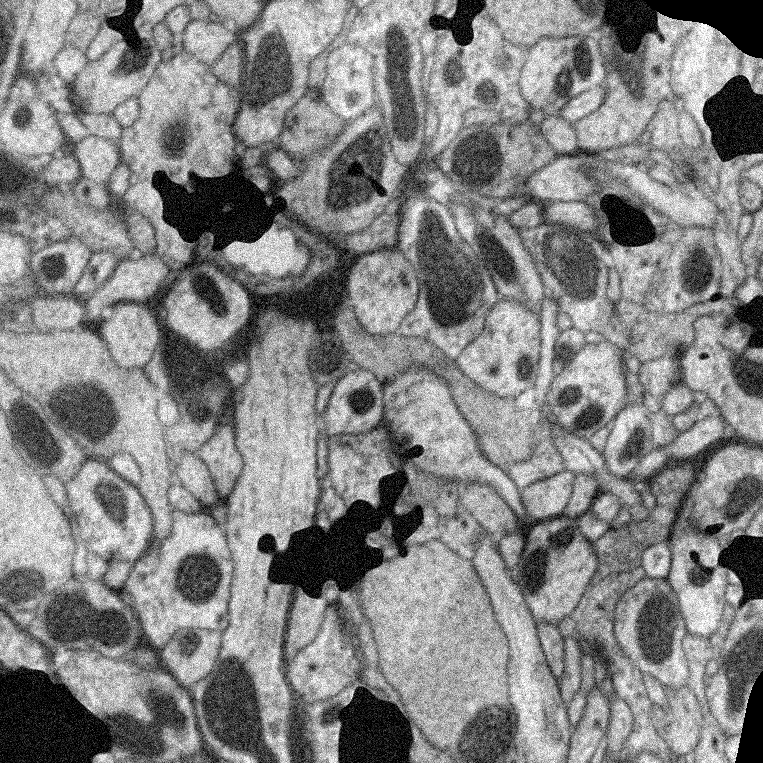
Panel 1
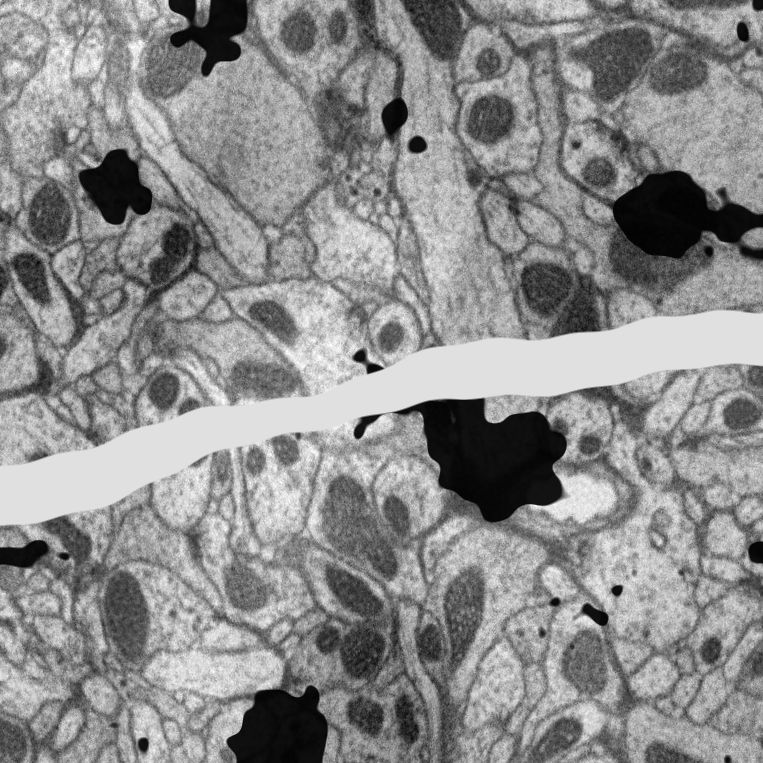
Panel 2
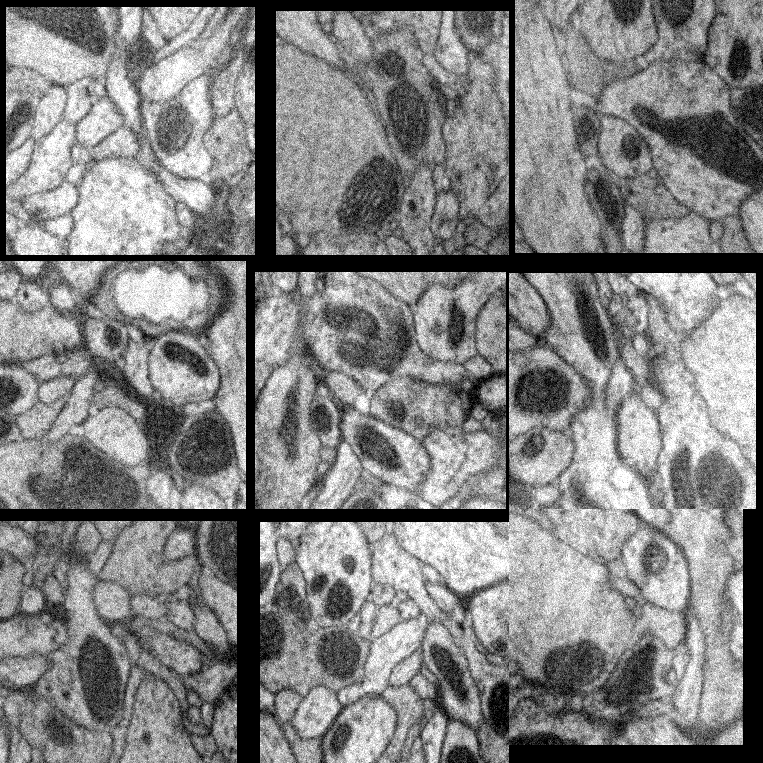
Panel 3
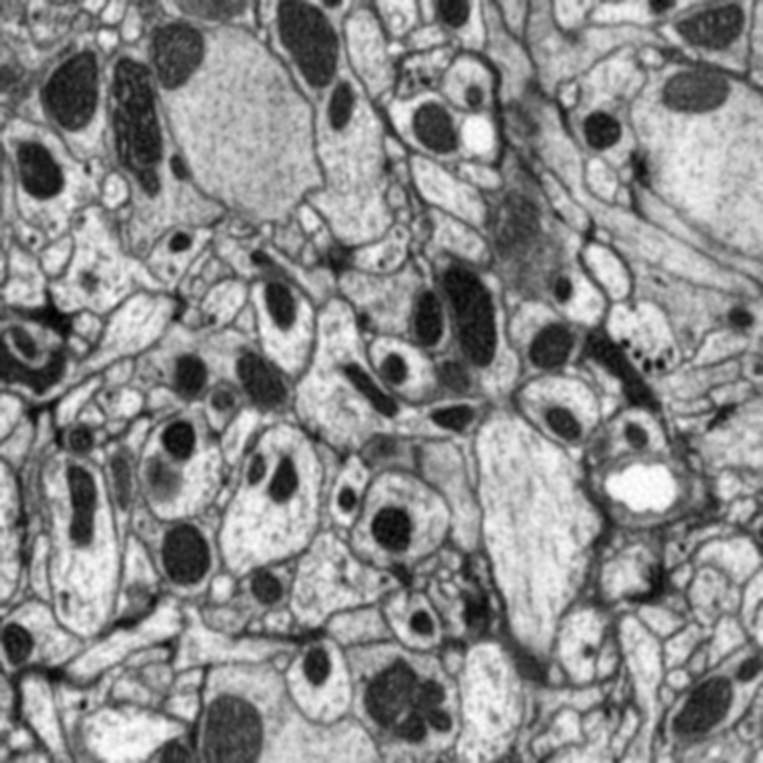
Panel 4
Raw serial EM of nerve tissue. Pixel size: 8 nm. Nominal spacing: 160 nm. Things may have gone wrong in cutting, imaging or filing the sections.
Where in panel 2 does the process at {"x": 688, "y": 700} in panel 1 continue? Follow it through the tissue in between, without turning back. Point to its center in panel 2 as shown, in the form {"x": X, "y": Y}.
{"x": 51, "y": 101}

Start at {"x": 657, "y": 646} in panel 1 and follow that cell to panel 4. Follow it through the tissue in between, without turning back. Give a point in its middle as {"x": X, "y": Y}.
{"x": 54, "y": 258}

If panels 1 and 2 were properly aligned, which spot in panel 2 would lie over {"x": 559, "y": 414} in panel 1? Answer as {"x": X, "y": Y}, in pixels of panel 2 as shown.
{"x": 197, "y": 378}

